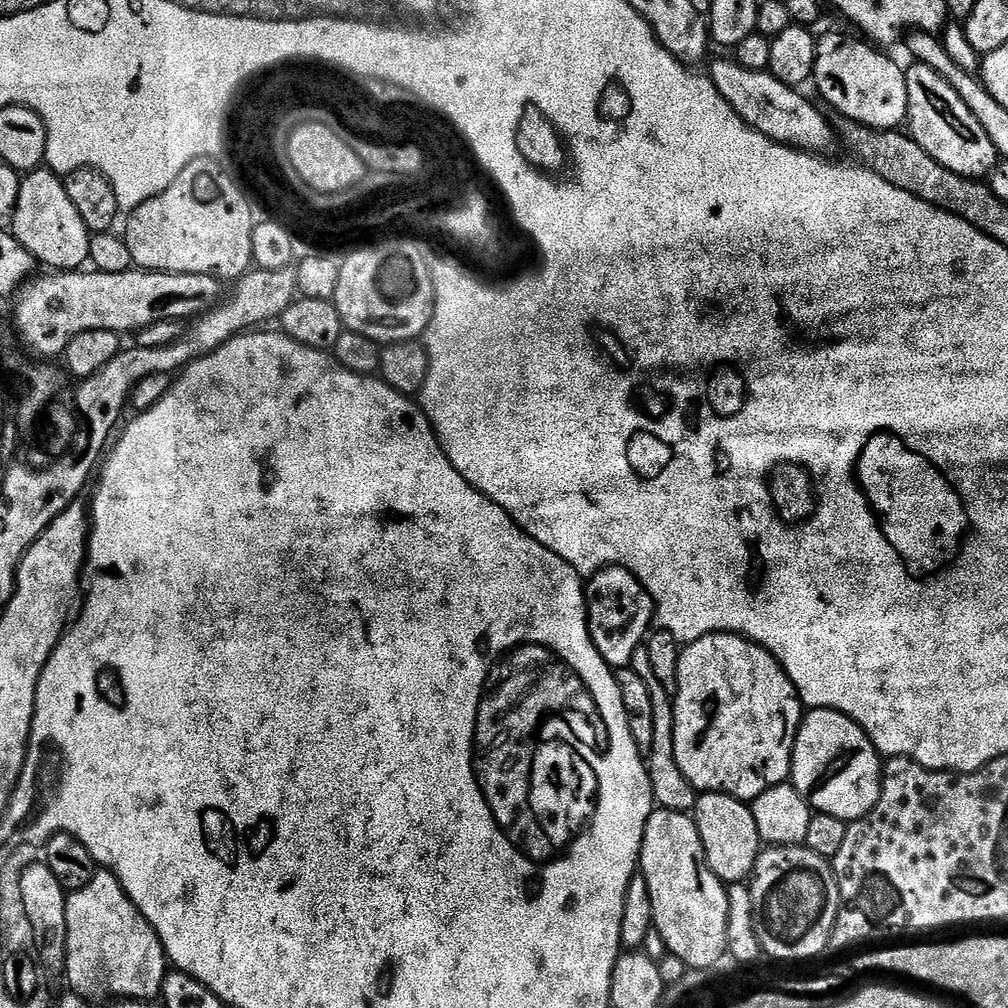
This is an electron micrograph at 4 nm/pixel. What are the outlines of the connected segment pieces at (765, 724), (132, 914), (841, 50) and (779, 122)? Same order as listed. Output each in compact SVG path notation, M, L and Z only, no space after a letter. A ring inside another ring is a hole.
M715 632L698 638L692 644L683 645L678 658L678 678L672 709L674 710L674 758L678 758L678 770L686 774L686 778L692 783L697 793L724 792L735 800L751 802L758 798L758 794L785 783L791 777L792 751L796 741L796 731L799 730L802 719L802 701L796 692L796 687L792 684L792 679L784 673L784 667L777 662L771 652L760 645L753 644L744 636L736 636L733 632Z
M97 870L77 892L67 893L65 958L62 969L75 995L95 1002L99 996L156 1000L170 970L158 934L130 902L112 872Z
M832 32L824 37L821 35L816 42L816 61L812 71L814 85L816 84L817 90L820 91L821 98L833 108L833 113L850 118L868 128L899 129L908 118L908 77L905 69L900 69L890 57L883 56L879 47L860 40L843 36L840 32Z
M724 60L711 61L712 84L730 102L730 106L744 119L749 128L766 134L779 144L788 144L791 148L799 148L813 154L827 153L827 148L834 144L834 129L829 117L823 116L806 97L803 91L794 89L789 84L778 82L772 73L746 70L740 64Z

